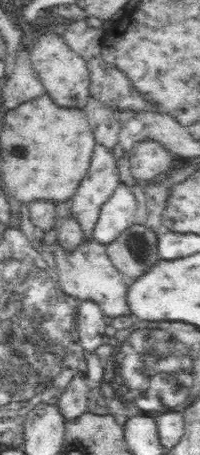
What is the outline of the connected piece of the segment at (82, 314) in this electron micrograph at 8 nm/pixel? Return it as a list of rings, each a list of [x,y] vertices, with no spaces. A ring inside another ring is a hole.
[[[82,300],[78,306],[77,332],[82,349],[87,354],[97,354],[102,344],[102,334],[106,330],[104,315],[96,304]]]

